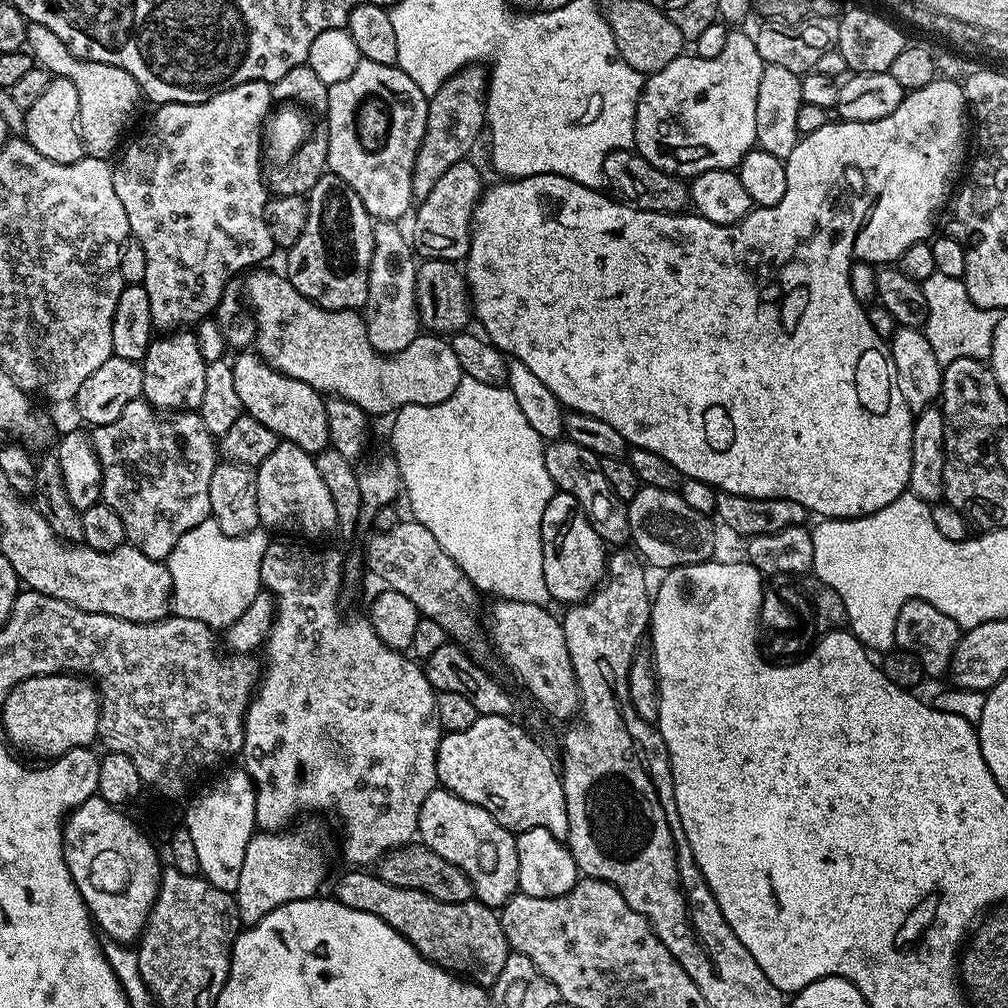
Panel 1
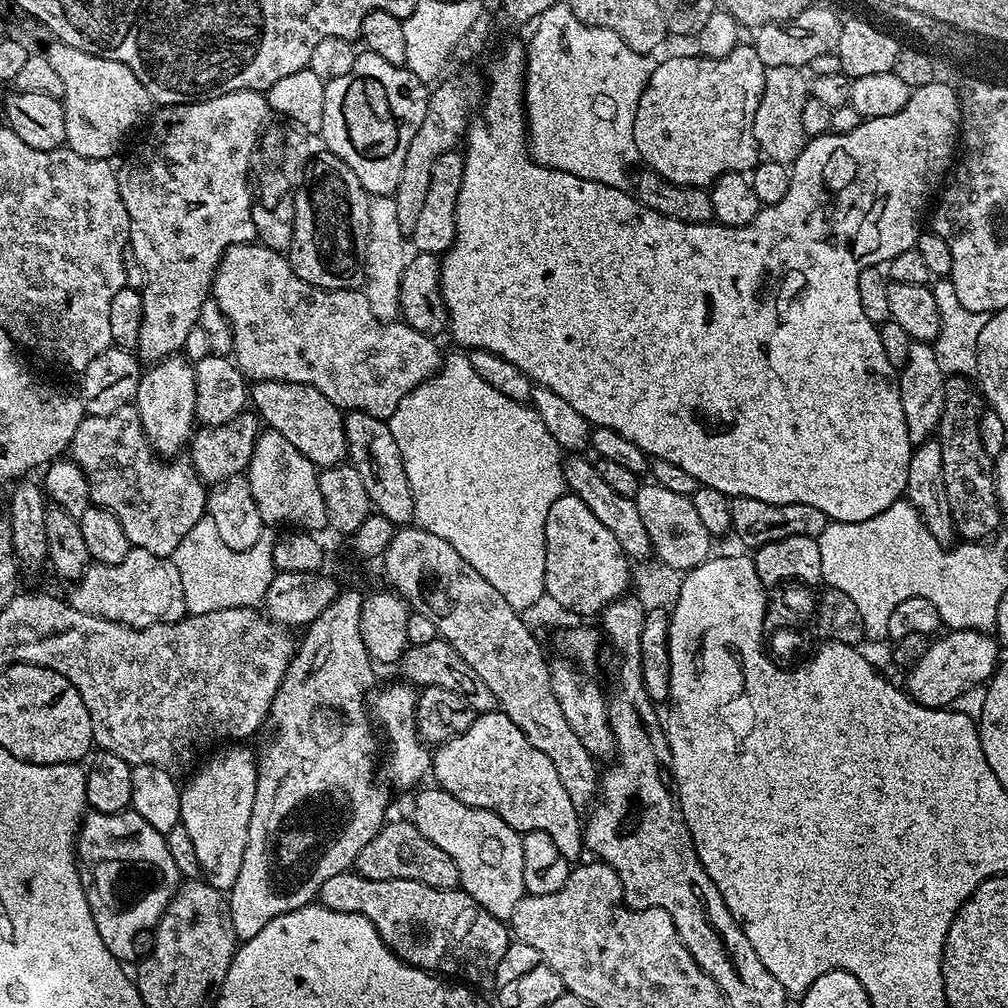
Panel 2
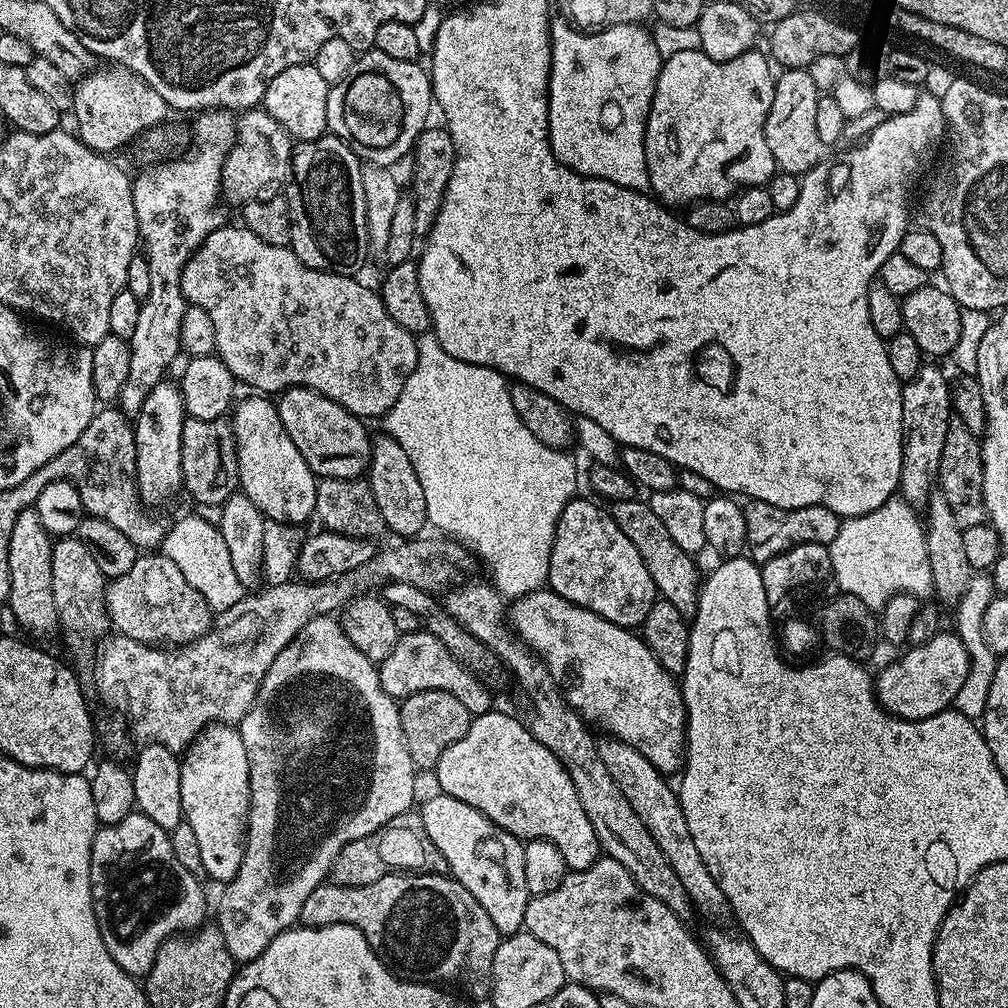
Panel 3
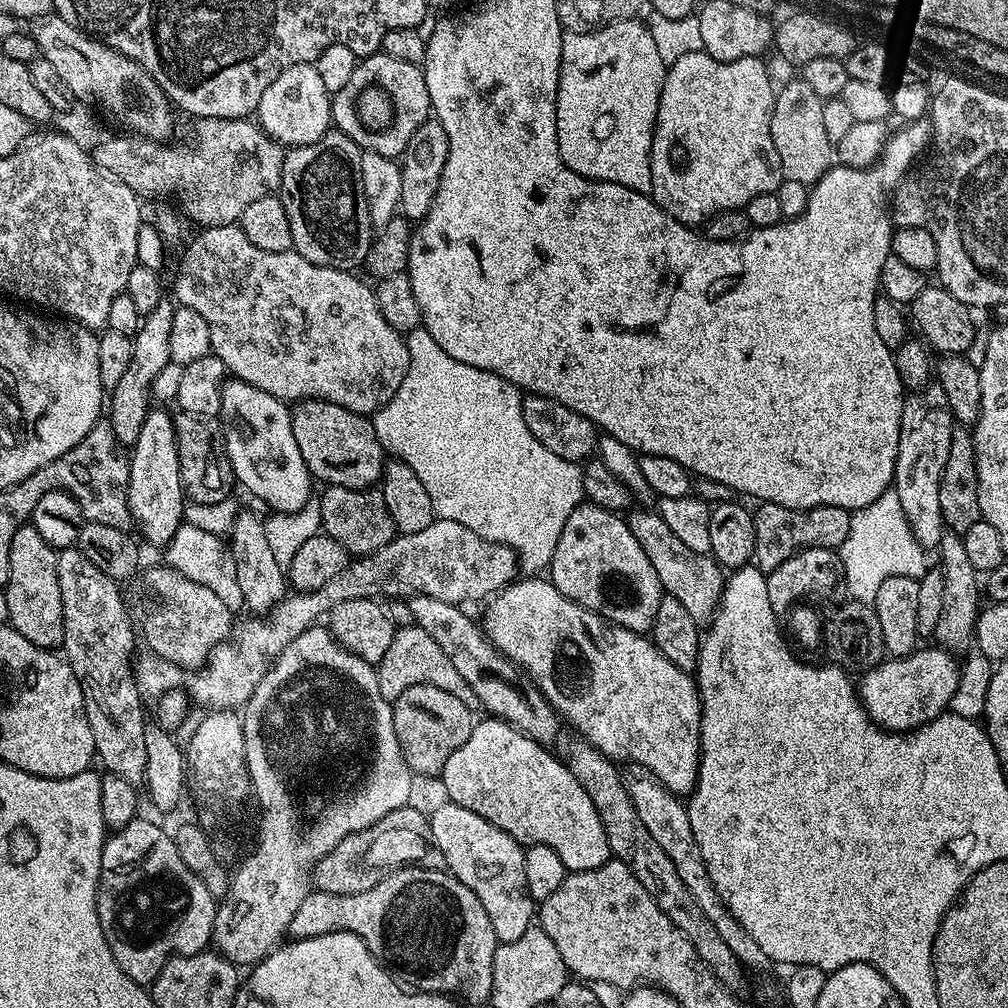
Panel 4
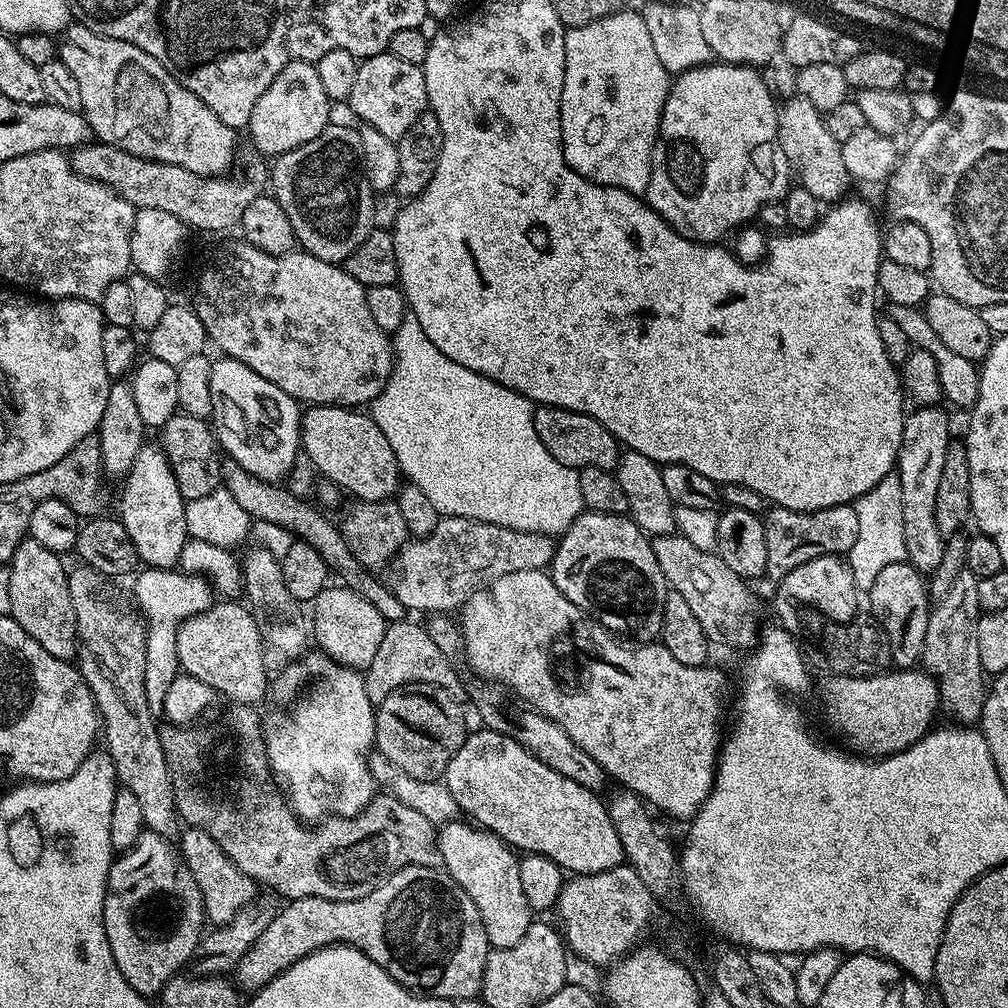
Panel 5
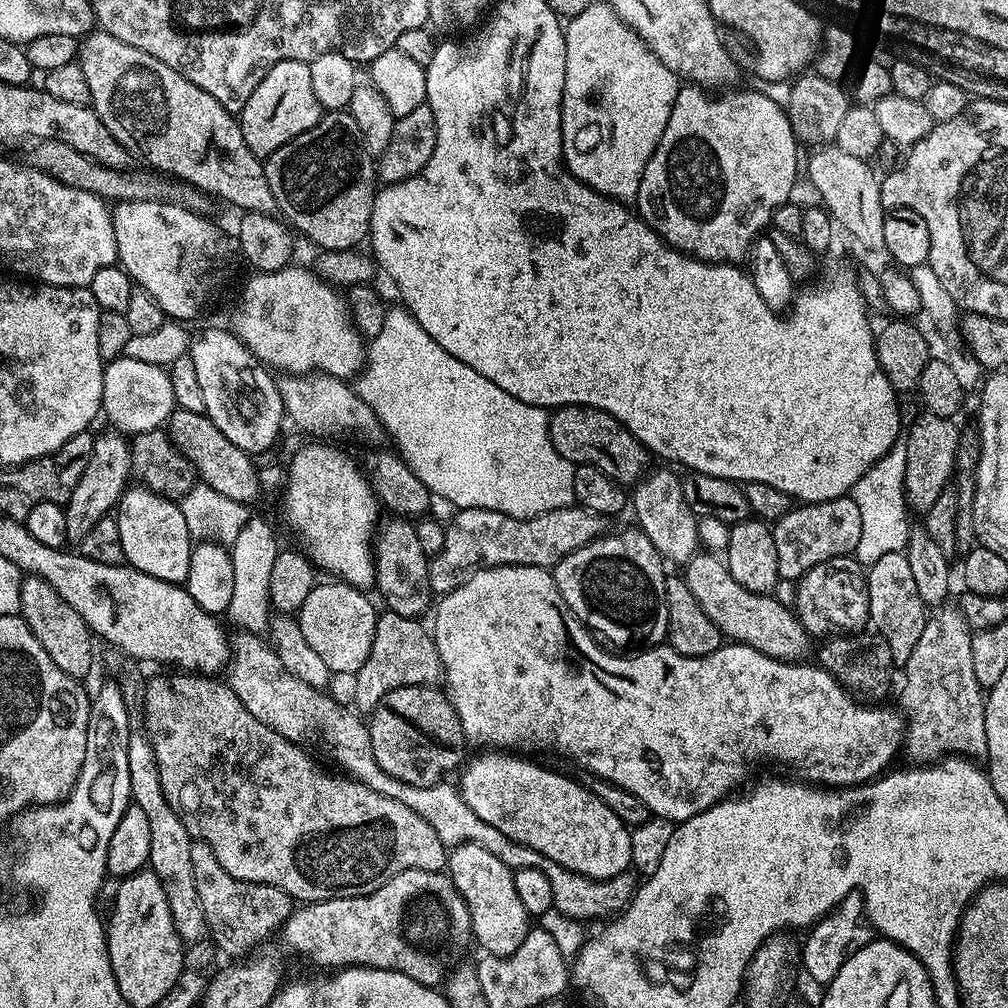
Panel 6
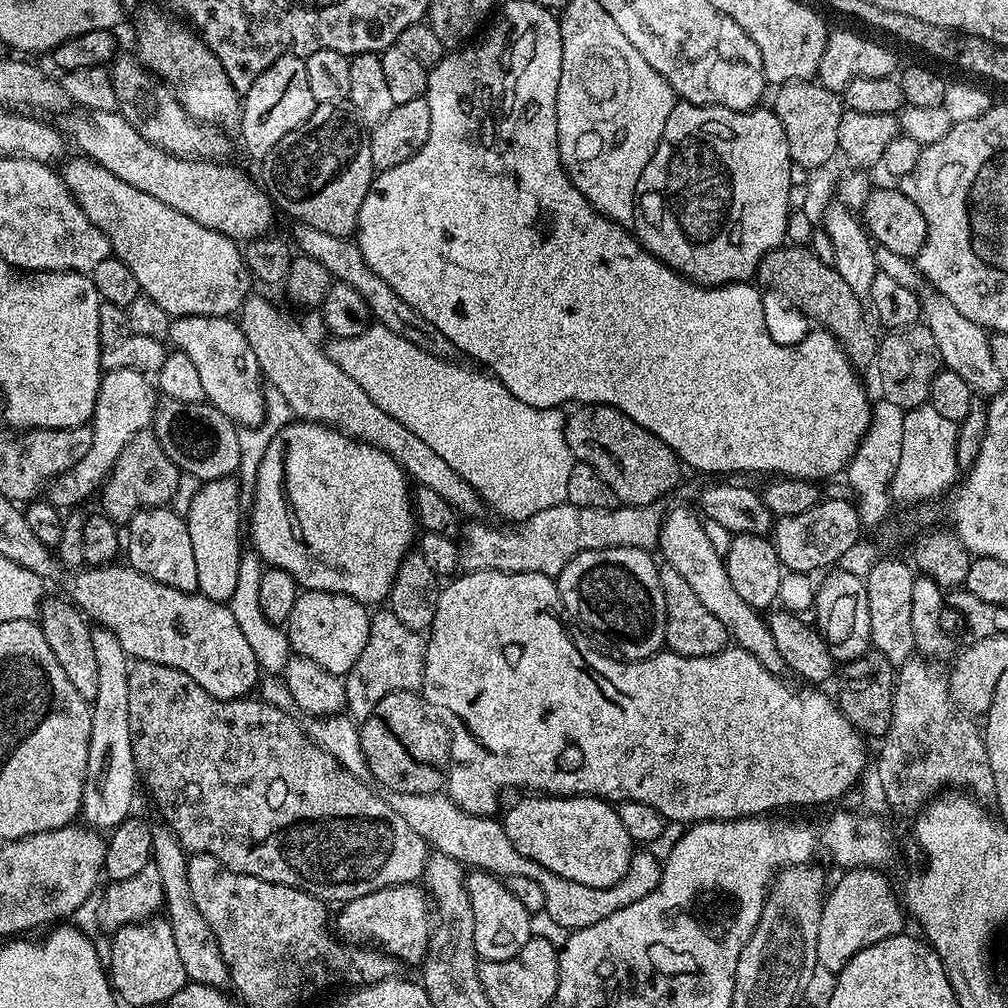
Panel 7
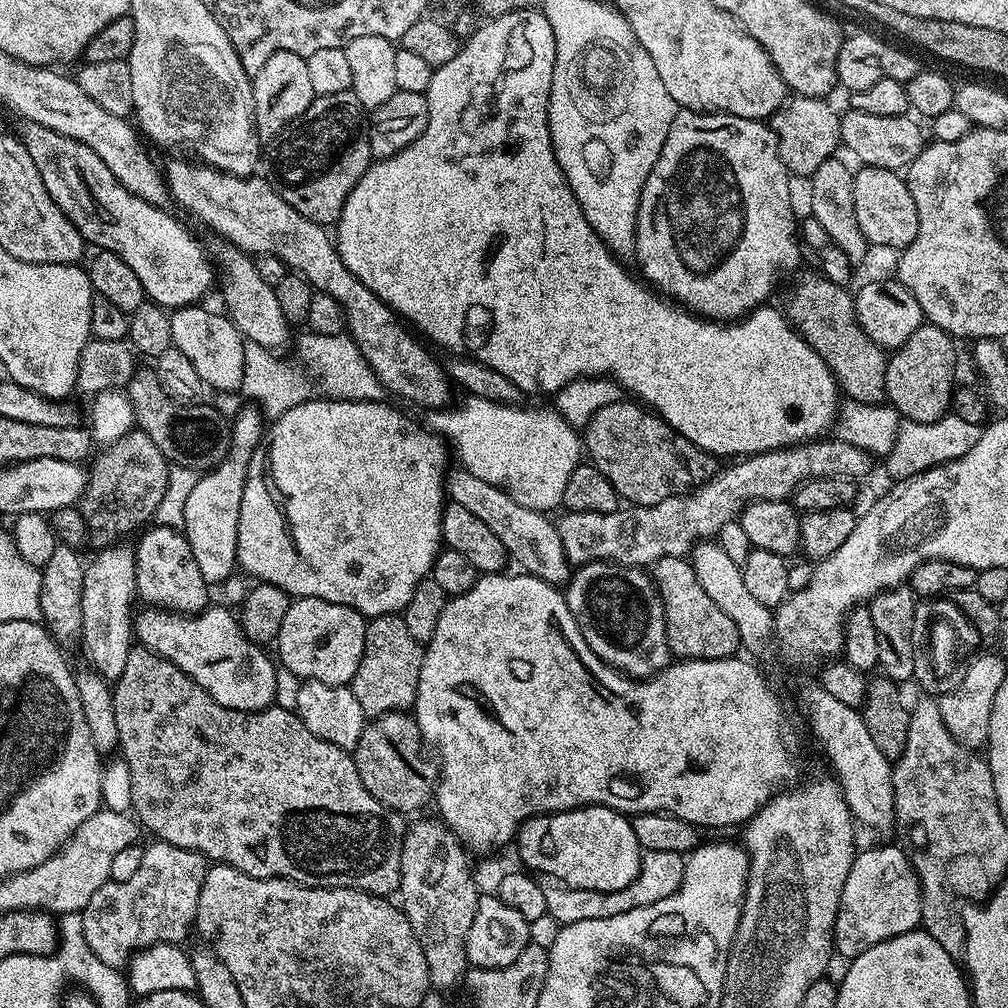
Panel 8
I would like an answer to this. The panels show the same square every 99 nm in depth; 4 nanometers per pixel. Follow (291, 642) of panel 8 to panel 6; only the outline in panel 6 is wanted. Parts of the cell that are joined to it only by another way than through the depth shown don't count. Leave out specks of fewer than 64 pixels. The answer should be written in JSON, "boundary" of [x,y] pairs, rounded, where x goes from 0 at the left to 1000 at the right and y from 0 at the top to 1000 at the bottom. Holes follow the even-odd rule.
{"boundary":[[[340,577],[314,578],[308,585],[304,597],[300,597],[296,614],[298,624],[304,637],[323,657],[325,664],[331,669],[345,667],[352,669],[363,657],[363,649],[367,649],[367,641],[371,637],[371,621],[375,603],[364,595],[358,584]]]}

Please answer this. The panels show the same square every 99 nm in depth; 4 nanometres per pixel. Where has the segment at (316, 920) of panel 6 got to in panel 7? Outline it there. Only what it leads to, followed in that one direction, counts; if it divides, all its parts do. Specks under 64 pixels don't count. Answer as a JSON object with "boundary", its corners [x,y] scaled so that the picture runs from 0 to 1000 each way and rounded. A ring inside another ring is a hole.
{"boundary":[[[416,876],[392,877],[379,883],[371,883],[371,887],[363,887],[359,891],[351,891],[340,898],[337,906],[332,906],[331,919],[336,925],[336,932],[354,938],[375,938],[377,943],[393,949],[394,953],[416,957],[425,945],[427,928],[427,890]]]}

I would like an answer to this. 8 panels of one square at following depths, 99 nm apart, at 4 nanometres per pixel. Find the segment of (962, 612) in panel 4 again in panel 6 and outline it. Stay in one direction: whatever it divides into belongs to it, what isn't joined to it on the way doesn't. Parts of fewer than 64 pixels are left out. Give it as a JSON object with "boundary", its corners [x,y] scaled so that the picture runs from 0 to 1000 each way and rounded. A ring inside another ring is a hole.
{"boundary":[[[930,602],[922,610],[911,638],[903,653],[895,660],[897,667],[897,684],[893,687],[895,709],[899,715],[897,728],[896,749],[902,750],[904,757],[909,760],[926,757],[938,748],[951,748],[957,752],[979,751],[978,740],[978,708],[976,696],[977,684],[972,682],[970,673],[966,673],[966,655],[964,653],[965,626],[956,615],[951,602]]]}

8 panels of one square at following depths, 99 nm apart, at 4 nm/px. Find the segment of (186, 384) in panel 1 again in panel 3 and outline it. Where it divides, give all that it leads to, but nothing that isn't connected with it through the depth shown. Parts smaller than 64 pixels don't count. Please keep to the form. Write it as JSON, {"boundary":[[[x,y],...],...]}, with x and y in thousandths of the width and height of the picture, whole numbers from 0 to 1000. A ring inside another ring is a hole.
{"boundary":[[[164,375],[141,399],[141,407],[133,414],[135,426],[135,481],[143,499],[148,502],[163,500],[180,487],[181,423],[185,416],[178,380]]]}

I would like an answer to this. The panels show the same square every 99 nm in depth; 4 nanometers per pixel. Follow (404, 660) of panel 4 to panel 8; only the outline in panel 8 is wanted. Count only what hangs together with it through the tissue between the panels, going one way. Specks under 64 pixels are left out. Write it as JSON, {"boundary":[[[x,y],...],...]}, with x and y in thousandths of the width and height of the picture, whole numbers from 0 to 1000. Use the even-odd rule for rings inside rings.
{"boundary":[[[400,610],[370,611],[364,621],[359,657],[355,657],[355,665],[347,680],[351,692],[355,692],[355,700],[359,700],[365,712],[408,703],[415,688],[421,643],[408,631],[407,625],[403,625]]]}

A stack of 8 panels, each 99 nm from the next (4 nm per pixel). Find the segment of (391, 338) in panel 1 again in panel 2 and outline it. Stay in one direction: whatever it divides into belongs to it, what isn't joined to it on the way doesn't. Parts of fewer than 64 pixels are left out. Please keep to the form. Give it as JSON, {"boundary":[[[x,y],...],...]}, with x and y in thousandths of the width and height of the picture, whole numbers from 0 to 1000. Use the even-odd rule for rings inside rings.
{"boundary":[[[392,193],[369,194],[365,200],[367,224],[361,253],[361,280],[359,289],[367,308],[375,312],[377,317],[392,318],[397,313],[397,288],[399,271],[407,257],[407,238],[395,225],[395,204]]]}

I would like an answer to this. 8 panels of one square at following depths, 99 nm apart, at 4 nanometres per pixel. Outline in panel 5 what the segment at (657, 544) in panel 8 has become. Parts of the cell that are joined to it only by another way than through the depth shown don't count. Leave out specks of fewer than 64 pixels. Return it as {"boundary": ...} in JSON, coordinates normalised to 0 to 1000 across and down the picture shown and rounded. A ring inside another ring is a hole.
{"boundary":[[[441,512],[431,522],[426,532],[419,532],[402,539],[391,557],[393,569],[387,574],[395,597],[403,605],[409,603],[420,609],[448,609],[482,579],[488,579],[502,569],[514,565],[540,565],[547,561],[553,537],[537,528],[515,528],[486,518],[474,518],[457,512]]]}

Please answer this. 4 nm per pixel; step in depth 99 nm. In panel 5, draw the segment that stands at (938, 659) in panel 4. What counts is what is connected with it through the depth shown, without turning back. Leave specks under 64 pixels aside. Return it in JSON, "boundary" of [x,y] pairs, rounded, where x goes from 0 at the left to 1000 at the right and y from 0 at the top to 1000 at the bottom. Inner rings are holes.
{"boundary":[[[909,663],[878,665],[868,671],[824,672],[826,675],[817,683],[817,698],[825,709],[825,718],[846,738],[850,747],[861,752],[884,750],[886,746],[898,746],[904,738],[909,738],[926,721],[925,713],[933,699],[933,682],[920,666]]]}

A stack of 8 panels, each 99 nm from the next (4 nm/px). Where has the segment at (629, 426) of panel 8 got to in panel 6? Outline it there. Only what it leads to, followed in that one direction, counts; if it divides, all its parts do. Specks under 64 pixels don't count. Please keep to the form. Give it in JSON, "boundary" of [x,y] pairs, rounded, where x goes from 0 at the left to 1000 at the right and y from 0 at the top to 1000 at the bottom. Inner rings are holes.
{"boundary":[[[561,401],[545,412],[544,426],[546,438],[550,438],[550,446],[554,446],[558,454],[564,456],[568,462],[589,462],[616,482],[630,481],[644,467],[643,445],[633,435],[629,435],[629,431],[625,431],[625,427],[617,423],[617,419],[613,419],[613,415],[597,407],[582,405],[579,401]]]}

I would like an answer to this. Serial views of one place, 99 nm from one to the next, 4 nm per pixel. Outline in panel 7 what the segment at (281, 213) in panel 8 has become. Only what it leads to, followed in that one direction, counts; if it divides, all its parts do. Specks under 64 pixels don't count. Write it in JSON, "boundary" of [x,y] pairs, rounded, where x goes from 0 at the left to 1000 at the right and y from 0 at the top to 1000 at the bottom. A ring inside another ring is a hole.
{"boundary":[[[118,110],[79,113],[71,123],[69,139],[88,159],[109,169],[113,177],[121,177],[121,181],[129,181],[133,188],[141,188],[141,192],[165,200],[169,208],[192,216],[192,220],[204,228],[224,232],[235,240],[245,240],[271,229],[270,217],[276,214],[276,210],[270,195],[255,180],[254,184],[236,168],[222,163],[226,161],[174,155],[153,145],[153,141],[145,141],[145,137],[141,137],[141,133],[137,133]]]}

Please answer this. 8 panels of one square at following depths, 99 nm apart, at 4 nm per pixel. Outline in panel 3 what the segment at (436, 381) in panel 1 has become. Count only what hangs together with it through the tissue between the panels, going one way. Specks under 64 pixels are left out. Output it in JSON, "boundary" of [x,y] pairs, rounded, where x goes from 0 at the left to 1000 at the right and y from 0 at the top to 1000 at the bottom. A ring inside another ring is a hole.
{"boundary":[[[219,224],[210,229],[202,237],[196,249],[188,256],[181,270],[181,292],[187,302],[204,308],[209,321],[212,322],[213,352],[217,353],[220,359],[224,359],[228,371],[232,371],[239,382],[247,381],[250,384],[247,386],[258,391],[277,391],[285,385],[307,385],[335,399],[335,403],[347,407],[352,413],[377,415],[384,411],[387,403],[391,403],[391,399],[395,399],[395,391],[399,391],[399,383],[403,383],[403,375],[407,375],[407,371],[415,359],[413,333],[399,327],[399,323],[395,323],[395,319],[391,319],[391,315],[387,315],[387,312],[383,312],[383,304],[377,299],[376,293],[370,287],[368,290],[363,283],[356,282],[356,277],[309,266],[292,253],[289,245],[268,244],[268,240],[260,240],[260,236],[256,236],[256,232],[252,232],[247,226],[241,224],[226,225]]]}

